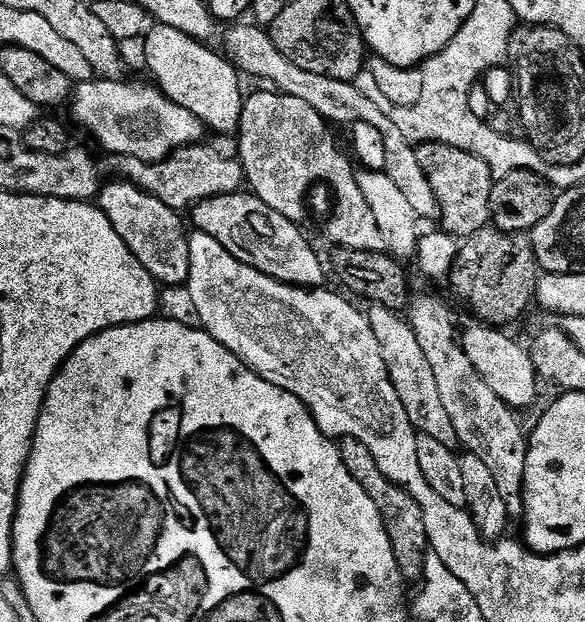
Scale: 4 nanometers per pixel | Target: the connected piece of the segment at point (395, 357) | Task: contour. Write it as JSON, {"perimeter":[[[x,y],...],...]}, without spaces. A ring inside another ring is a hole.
{"perimeter":[[[373,306],[371,310],[367,312],[368,320],[374,329],[374,337],[378,337],[384,348],[384,360],[388,363],[394,389],[398,389],[398,397],[402,397],[402,405],[410,421],[425,435],[447,436],[452,422],[446,413],[446,405],[442,405],[438,381],[434,381],[434,369],[430,369],[430,361],[426,361],[422,345],[418,345],[418,337],[411,322],[403,314],[391,311],[389,307]]]}

